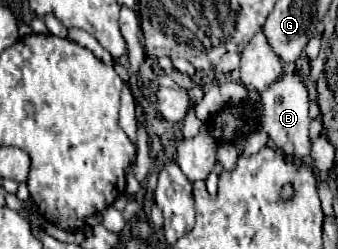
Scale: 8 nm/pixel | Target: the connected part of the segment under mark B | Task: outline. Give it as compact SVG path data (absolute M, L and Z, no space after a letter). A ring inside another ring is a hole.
M295 68L293 72L283 74L279 80L275 80L263 94L261 94L261 104L263 104L263 112L261 112L261 120L263 126L269 134L269 138L273 140L273 144L283 150L285 156L289 158L307 158L309 156L309 92L307 92L307 84L305 78L301 74L299 68Z

